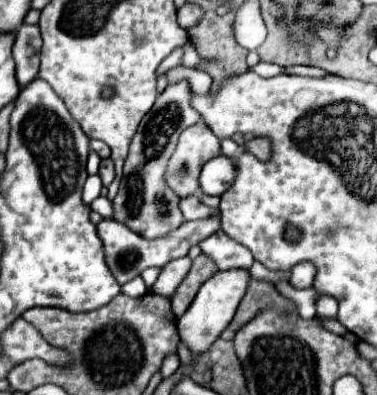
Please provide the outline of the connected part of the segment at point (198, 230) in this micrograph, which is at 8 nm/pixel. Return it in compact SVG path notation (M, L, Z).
M219 216L217 218L201 218L201 220L183 222L177 230L173 230L173 234L167 234L163 238L155 238L155 240L147 240L147 238L141 238L139 234L135 234L133 230L129 230L125 224L121 224L117 220L101 220L97 224L97 234L103 242L103 254L105 254L105 262L111 270L111 274L115 276L115 280L119 284L125 284L125 282L133 280L135 276L139 276L145 268L151 268L151 266L161 268L175 258L187 256L191 246L197 246L201 240L209 238L219 228L221 228L221 218Z

